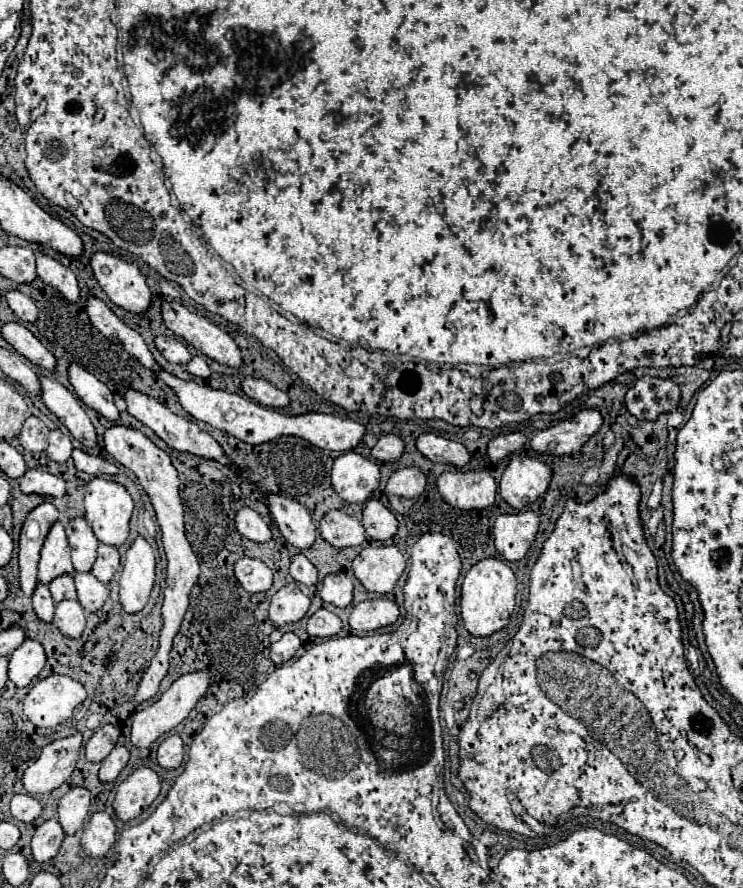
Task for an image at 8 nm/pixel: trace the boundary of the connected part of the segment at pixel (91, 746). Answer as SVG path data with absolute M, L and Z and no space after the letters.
M112 724L102 726L86 742L86 746L84 746L86 748L86 758L90 762L102 762L112 752L112 748L116 746L118 738L120 738L120 730L116 726L112 726Z

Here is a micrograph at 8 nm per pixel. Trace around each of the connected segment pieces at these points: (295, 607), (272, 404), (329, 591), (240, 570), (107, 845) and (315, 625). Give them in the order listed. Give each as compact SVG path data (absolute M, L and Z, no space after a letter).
M290 582L272 596L270 620L276 626L298 622L300 618L306 616L308 606L310 606L310 598L304 594L304 590L296 582Z
M246 378L242 384L242 390L246 392L248 398L252 398L254 402L262 406L268 406L268 408L288 408L290 406L290 396L266 380Z
M328 574L322 580L320 596L332 606L346 608L352 602L352 580L346 574Z
M240 558L234 564L234 576L246 592L266 592L272 586L272 570L256 558Z
M106 812L92 814L82 832L82 846L88 856L104 856L116 842L116 826Z
M322 608L322 610L316 610L310 618L308 618L308 624L306 624L306 632L310 636L320 636L320 638L328 638L328 636L334 636L338 634L342 628L342 620L332 614L330 610Z

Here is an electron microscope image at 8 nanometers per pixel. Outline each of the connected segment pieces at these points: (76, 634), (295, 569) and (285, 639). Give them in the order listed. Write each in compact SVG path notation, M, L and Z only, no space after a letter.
M64 600L56 604L56 614L54 614L54 626L68 638L80 638L84 632L84 622L86 622L86 612L76 600Z
M294 554L292 556L292 562L290 562L290 576L300 582L300 584L306 584L306 586L312 586L318 582L318 572L314 568L314 564L302 554Z
M286 632L286 634L282 634L280 640L272 642L270 658L272 658L274 664L284 664L284 662L288 662L296 654L296 650L300 646L302 646L302 640L294 632Z

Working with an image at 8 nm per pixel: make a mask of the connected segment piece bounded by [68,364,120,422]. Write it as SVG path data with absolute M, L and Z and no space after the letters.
M70 364L68 372L70 372L70 384L74 386L74 392L80 396L80 400L88 408L92 408L100 416L104 416L106 420L118 422L120 412L114 406L114 398L112 398L112 392L108 390L108 386L76 364Z

